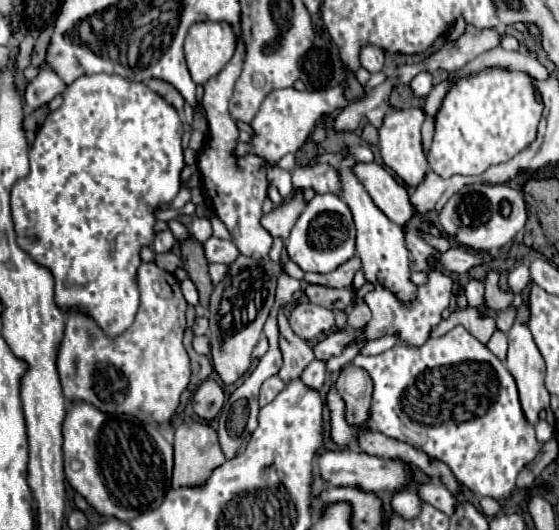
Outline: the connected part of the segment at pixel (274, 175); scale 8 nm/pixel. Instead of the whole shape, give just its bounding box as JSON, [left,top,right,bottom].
[267,163,293,199]

